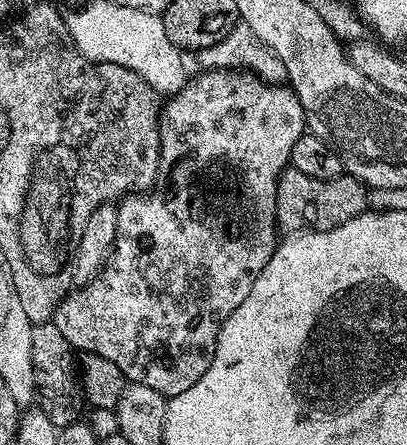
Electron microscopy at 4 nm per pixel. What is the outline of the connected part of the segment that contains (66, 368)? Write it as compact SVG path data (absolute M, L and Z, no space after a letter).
M52 321L33 324L32 333L32 369L35 373L36 399L42 410L52 421L55 429L79 422L78 415L84 408L82 384L76 374L76 352L70 342L60 333Z

